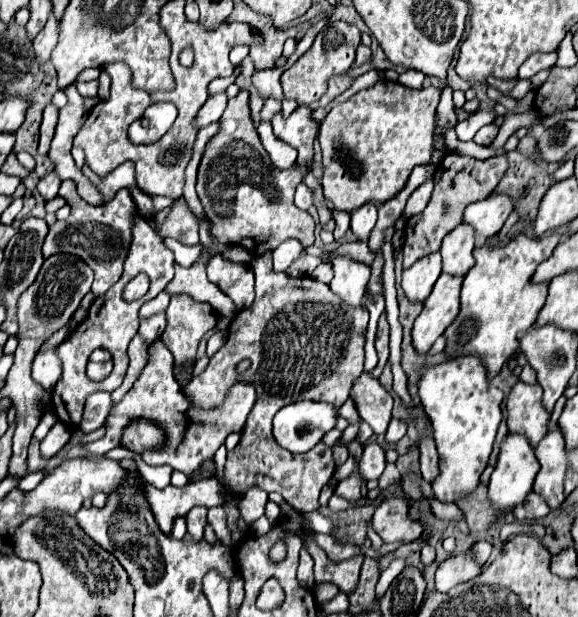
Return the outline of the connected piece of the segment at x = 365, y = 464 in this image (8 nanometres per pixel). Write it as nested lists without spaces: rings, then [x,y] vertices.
[[[376,442],[366,444],[366,446],[364,446],[364,452],[362,452],[362,458],[360,458],[360,464],[358,464],[358,472],[360,472],[362,476],[366,476],[366,478],[382,476],[384,466],[386,466],[384,450],[382,450]]]

